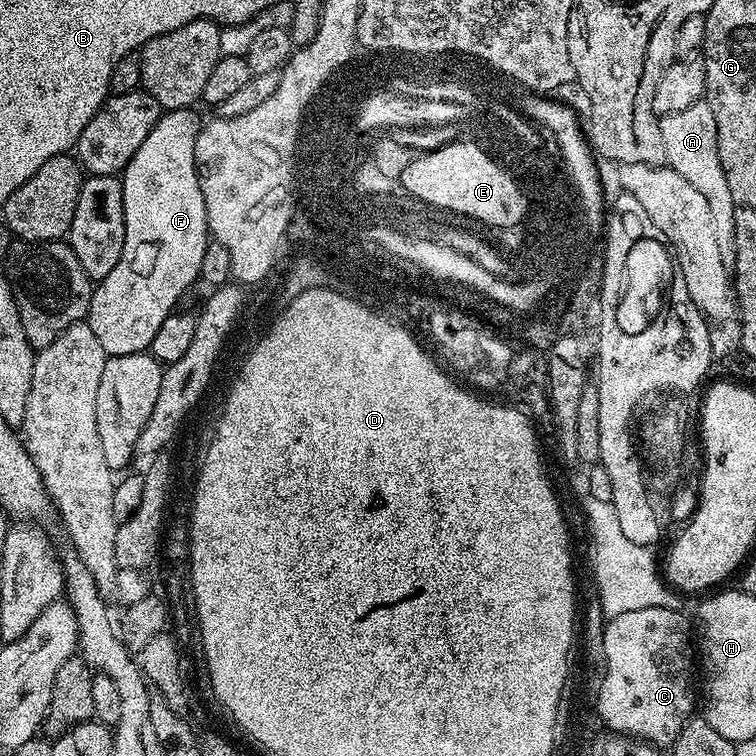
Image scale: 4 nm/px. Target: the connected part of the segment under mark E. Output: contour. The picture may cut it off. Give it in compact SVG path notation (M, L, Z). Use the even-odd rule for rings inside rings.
M451 143L425 151L404 168L399 181L411 196L432 205L433 209L457 212L460 218L476 216L491 224L512 224L512 220L520 217L520 192L512 188L512 180L496 164L488 164L485 156L480 156L477 148L455 148Z

